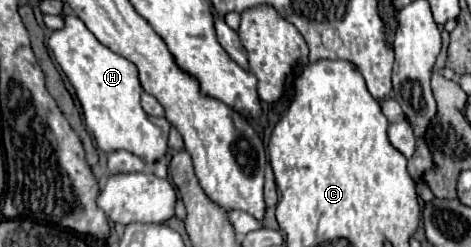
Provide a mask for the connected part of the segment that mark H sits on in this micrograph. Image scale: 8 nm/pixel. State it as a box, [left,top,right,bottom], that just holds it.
[48,16,168,164]

